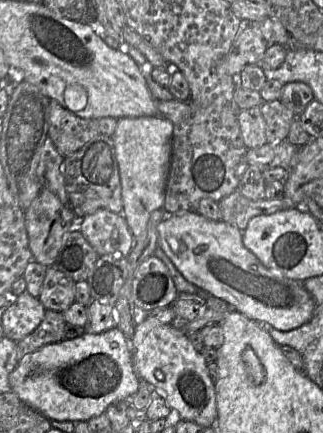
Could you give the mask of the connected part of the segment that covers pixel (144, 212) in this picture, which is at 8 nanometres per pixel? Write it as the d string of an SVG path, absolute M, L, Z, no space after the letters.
M125 117L118 119L116 131L112 136L122 188L122 214L134 237L134 245L137 238L146 231L151 213L157 209L164 209L173 129L174 124L163 117Z

